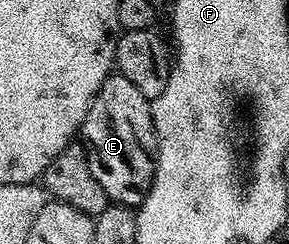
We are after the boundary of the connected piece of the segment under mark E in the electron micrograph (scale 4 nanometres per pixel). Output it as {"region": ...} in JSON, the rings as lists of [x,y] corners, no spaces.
{"region":[[[120,73],[109,74],[86,112],[79,137],[88,153],[90,170],[108,199],[121,206],[139,207],[152,187],[156,171],[157,136],[150,99]]]}

